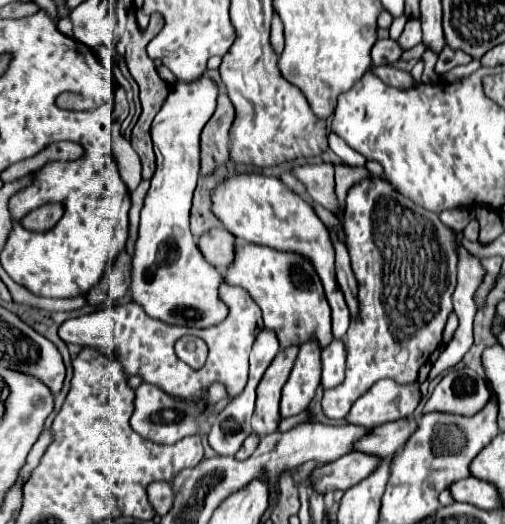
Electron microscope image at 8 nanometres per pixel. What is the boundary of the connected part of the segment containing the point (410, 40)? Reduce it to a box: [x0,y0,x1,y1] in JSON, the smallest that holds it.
[398,19,422,49]

